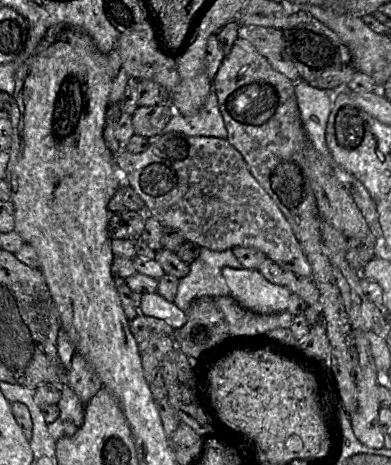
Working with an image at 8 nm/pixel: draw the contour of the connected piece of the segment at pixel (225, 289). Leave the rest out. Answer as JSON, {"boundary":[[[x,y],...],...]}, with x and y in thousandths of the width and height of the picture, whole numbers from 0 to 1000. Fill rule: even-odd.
{"boundary":[[[514,531],[512,548],[486,568],[486,585],[458,600],[442,652],[476,671],[491,649],[512,639],[586,637],[588,622],[568,594],[568,578],[624,578],[593,538],[565,542]]]}

